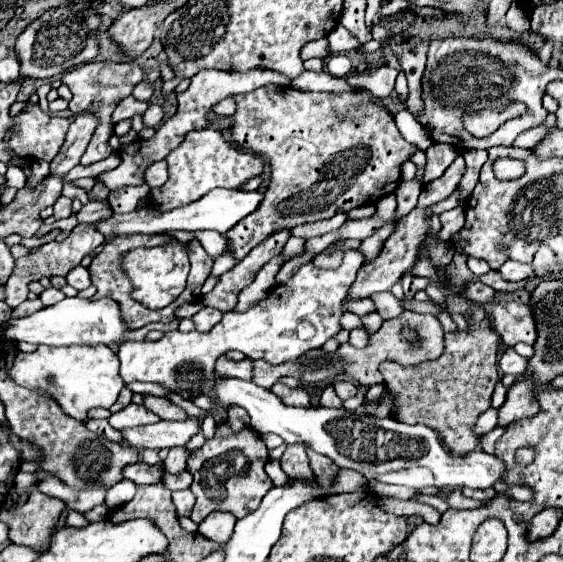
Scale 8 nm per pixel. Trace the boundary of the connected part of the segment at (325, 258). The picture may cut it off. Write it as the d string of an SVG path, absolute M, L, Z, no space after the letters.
M334 244L329 245L325 251L321 251L321 253L317 253L313 259L311 259L311 263L315 265L315 267L327 267L327 269L335 269L335 267L341 267L341 263L343 263L343 253L345 253L345 249L334 249Z

